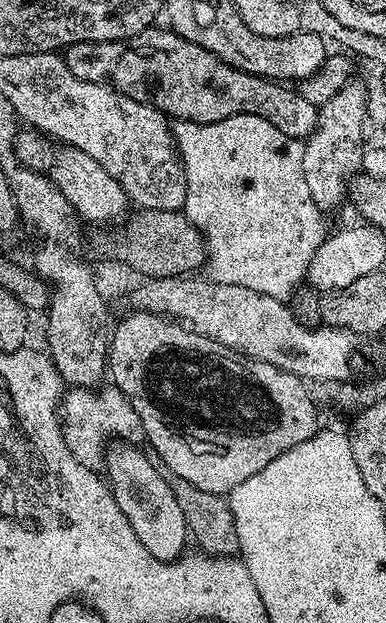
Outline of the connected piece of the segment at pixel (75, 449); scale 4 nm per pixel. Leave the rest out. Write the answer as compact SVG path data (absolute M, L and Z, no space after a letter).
M111 383L105 384L100 391L96 394L96 391L85 391L80 387L69 388L58 406L60 429L64 432L66 447L70 447L78 463L97 471L105 468L106 446L113 439L119 438L129 443L145 440L142 419L138 419L138 411L134 411L124 392Z

